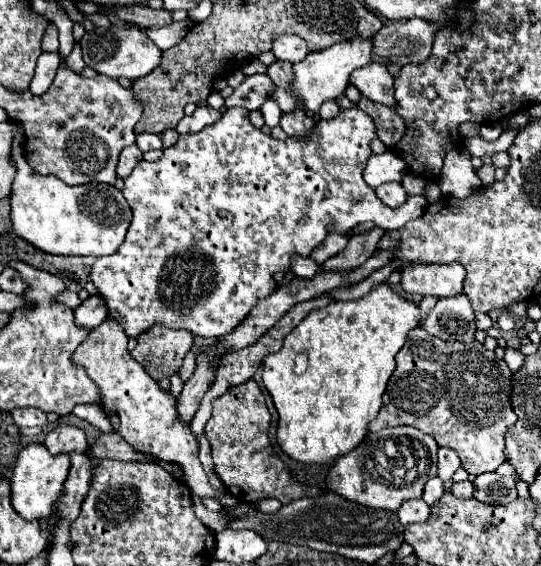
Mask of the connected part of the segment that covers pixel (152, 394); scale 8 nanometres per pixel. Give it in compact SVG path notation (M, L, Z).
M105 320L99 328L95 328L87 340L75 348L71 362L75 366L81 366L87 370L87 376L95 382L101 394L101 408L105 410L107 418L111 420L113 428L139 452L151 454L161 462L175 462L185 472L185 484L191 488L195 496L213 496L221 498L223 508L233 508L237 500L229 496L225 490L213 490L207 474L203 472L203 466L199 462L199 444L193 438L189 424L181 422L175 408L175 396L161 390L155 380L143 370L139 362L135 362L127 352L127 336L123 334L123 328L115 324L113 320Z

